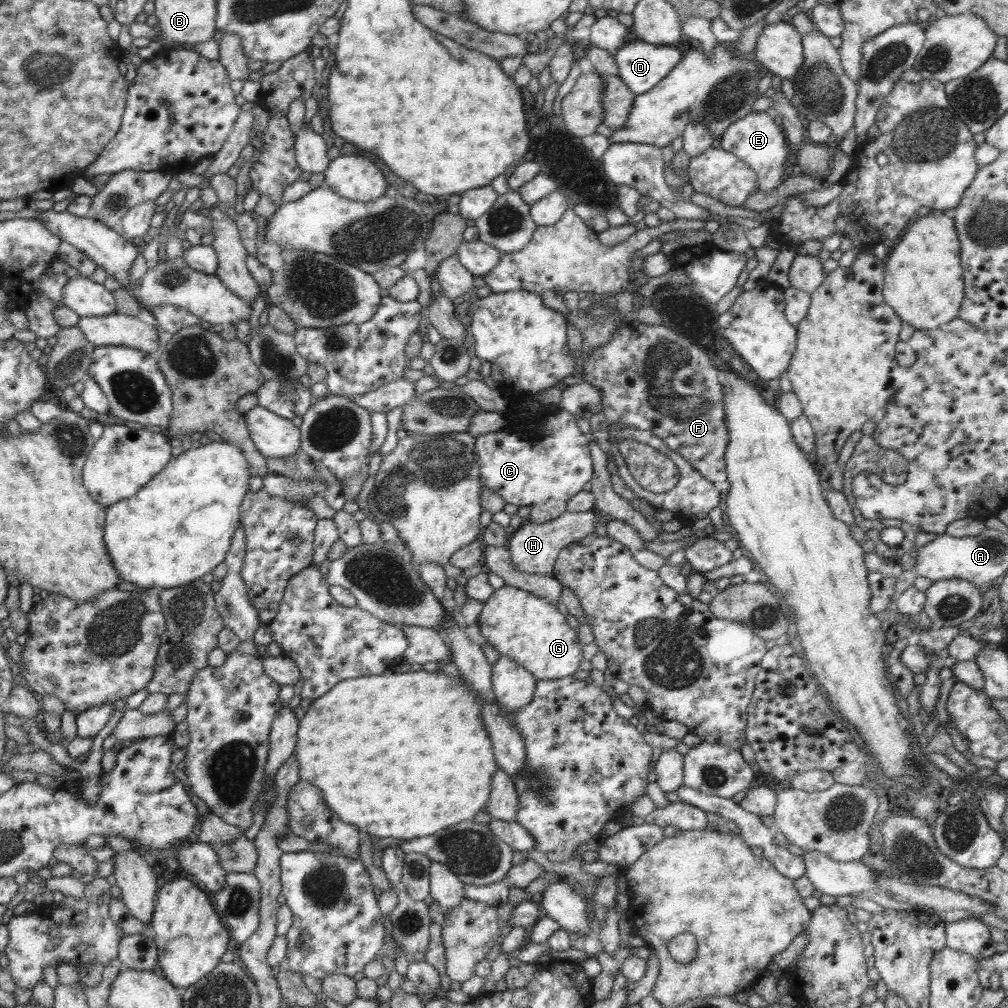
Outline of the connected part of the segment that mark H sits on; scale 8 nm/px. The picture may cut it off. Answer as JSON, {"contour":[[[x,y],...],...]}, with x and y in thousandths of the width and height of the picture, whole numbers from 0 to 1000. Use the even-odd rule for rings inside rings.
{"contour":[[[590,505],[581,508],[560,507],[556,512],[540,519],[520,518],[503,536],[502,543],[510,563],[522,568],[548,570],[554,549],[565,539],[590,528],[595,510]]]}

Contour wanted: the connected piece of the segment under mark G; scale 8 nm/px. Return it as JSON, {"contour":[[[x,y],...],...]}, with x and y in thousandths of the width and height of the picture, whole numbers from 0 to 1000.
{"contour":[[[502,579],[492,584],[480,599],[474,622],[481,637],[490,641],[496,651],[506,651],[533,675],[567,672],[574,666],[578,639],[567,615],[557,609],[551,599]]]}

